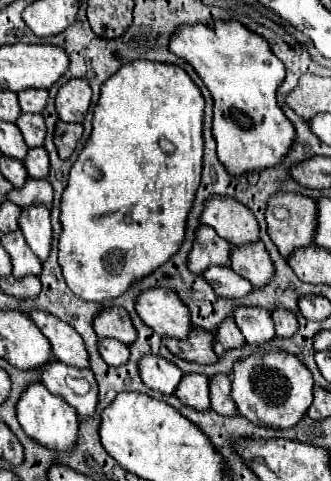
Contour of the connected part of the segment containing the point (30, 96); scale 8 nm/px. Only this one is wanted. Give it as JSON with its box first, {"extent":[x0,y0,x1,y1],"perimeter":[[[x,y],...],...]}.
{"extent":[18,90,48,114],"perimeter":[[[46,90],[18,92],[18,100],[20,100],[20,108],[24,114],[40,114],[44,112],[48,104],[48,92]]]}

